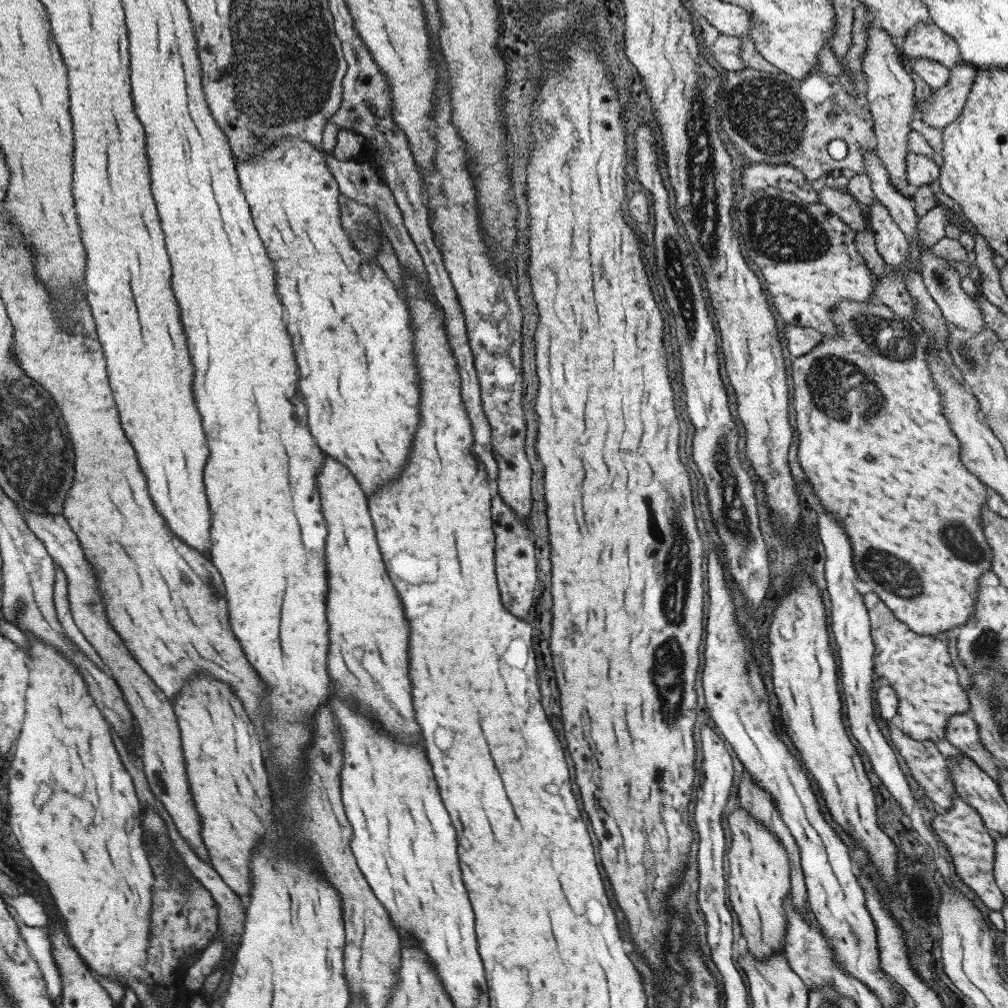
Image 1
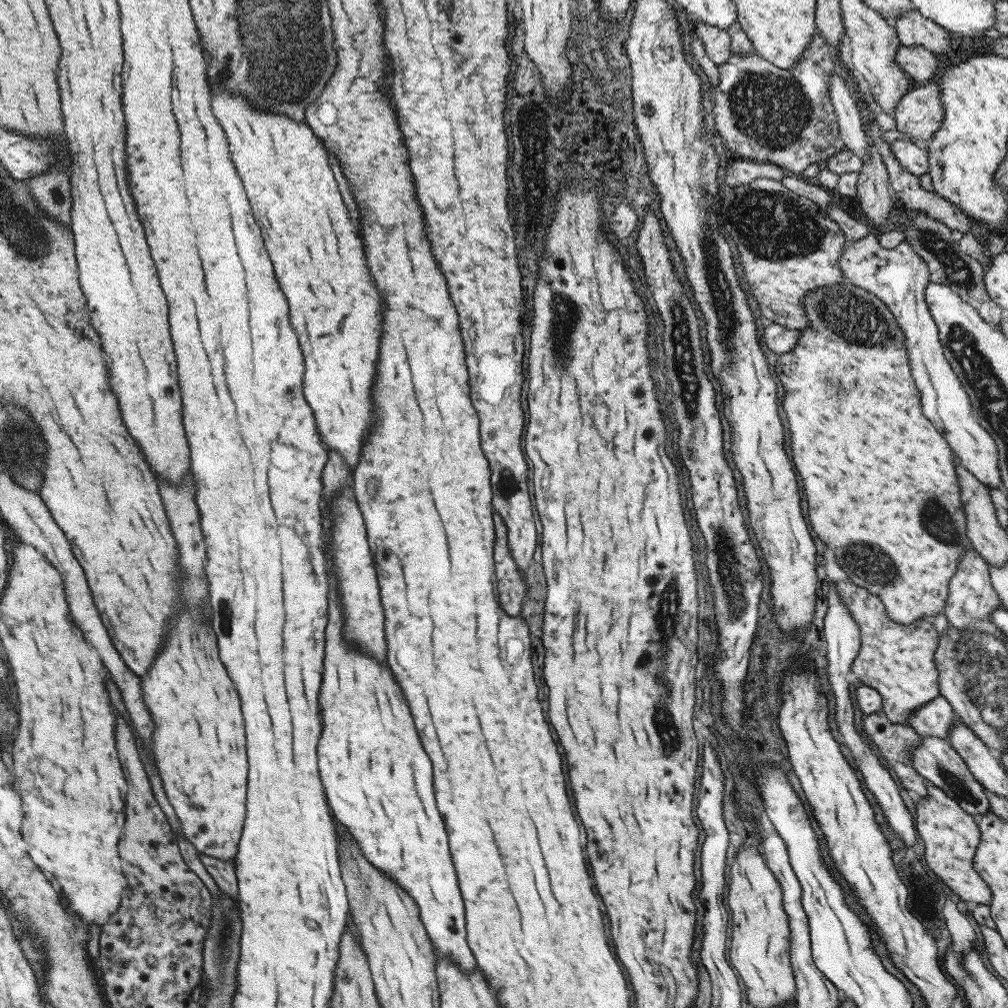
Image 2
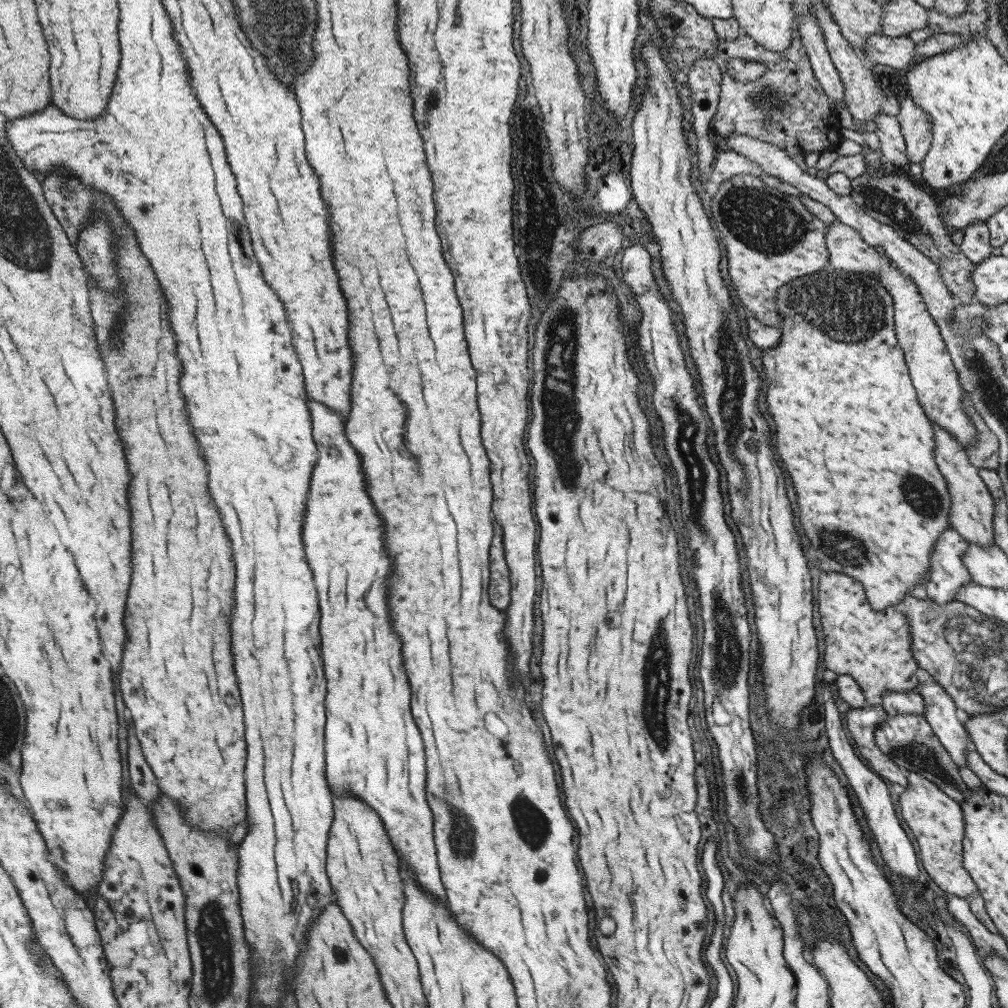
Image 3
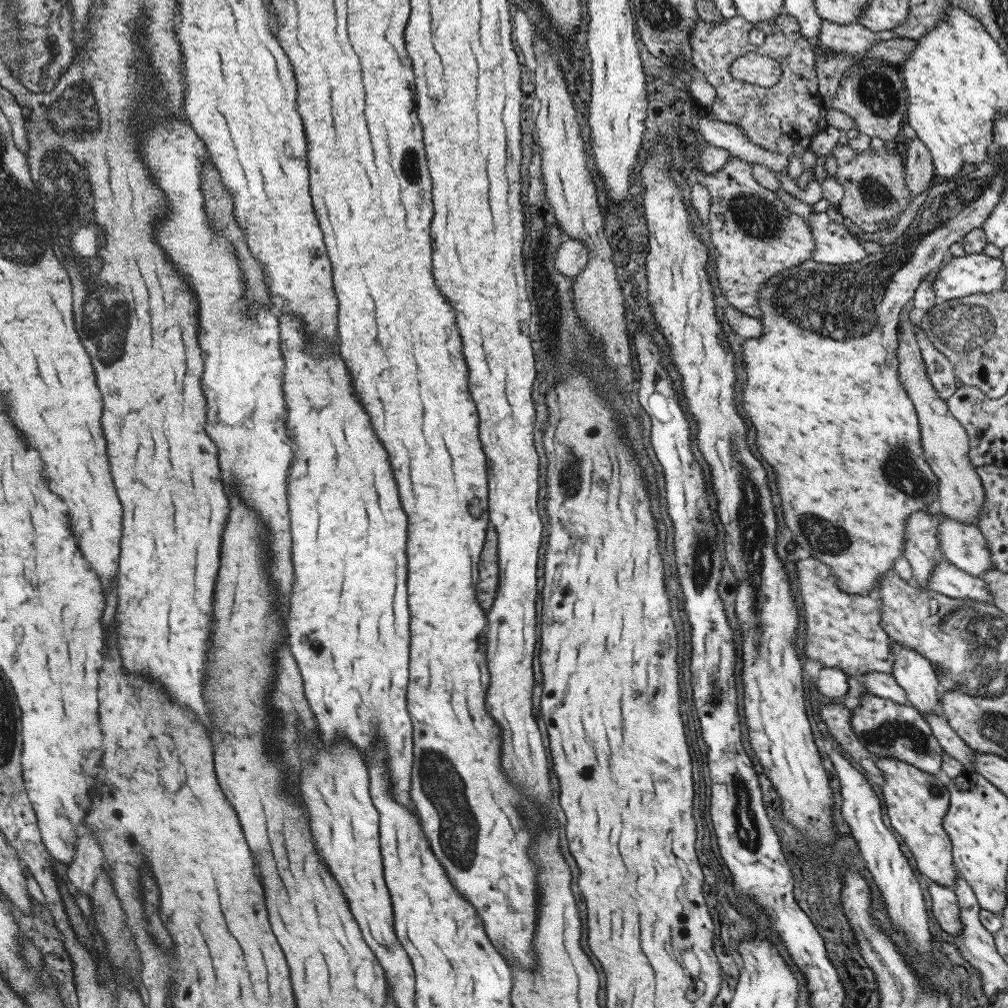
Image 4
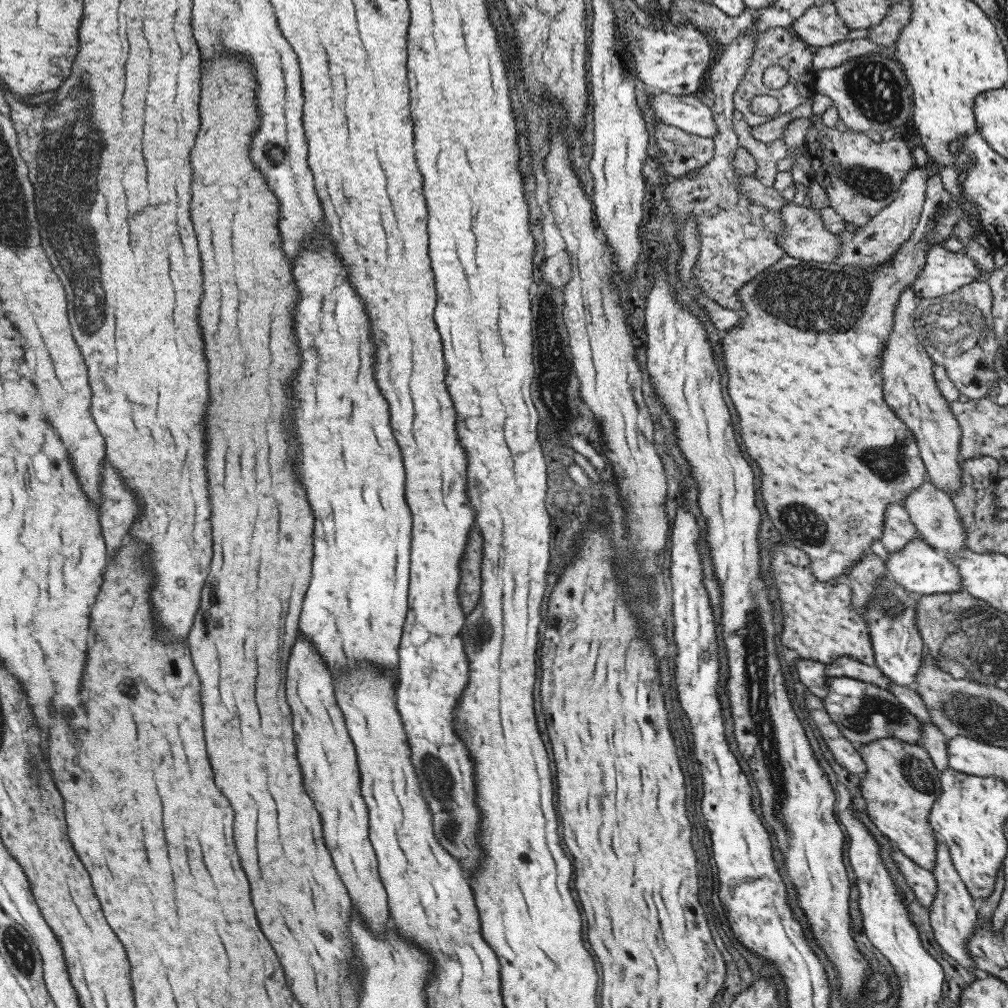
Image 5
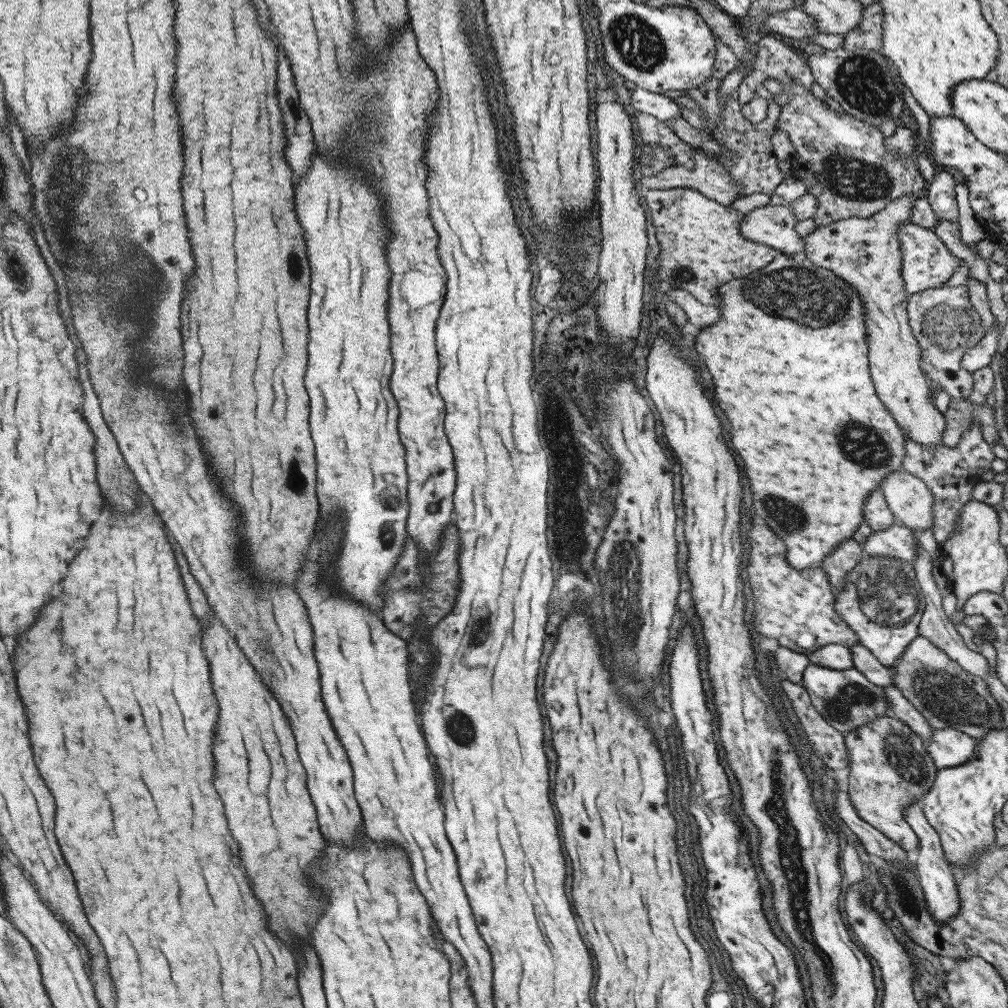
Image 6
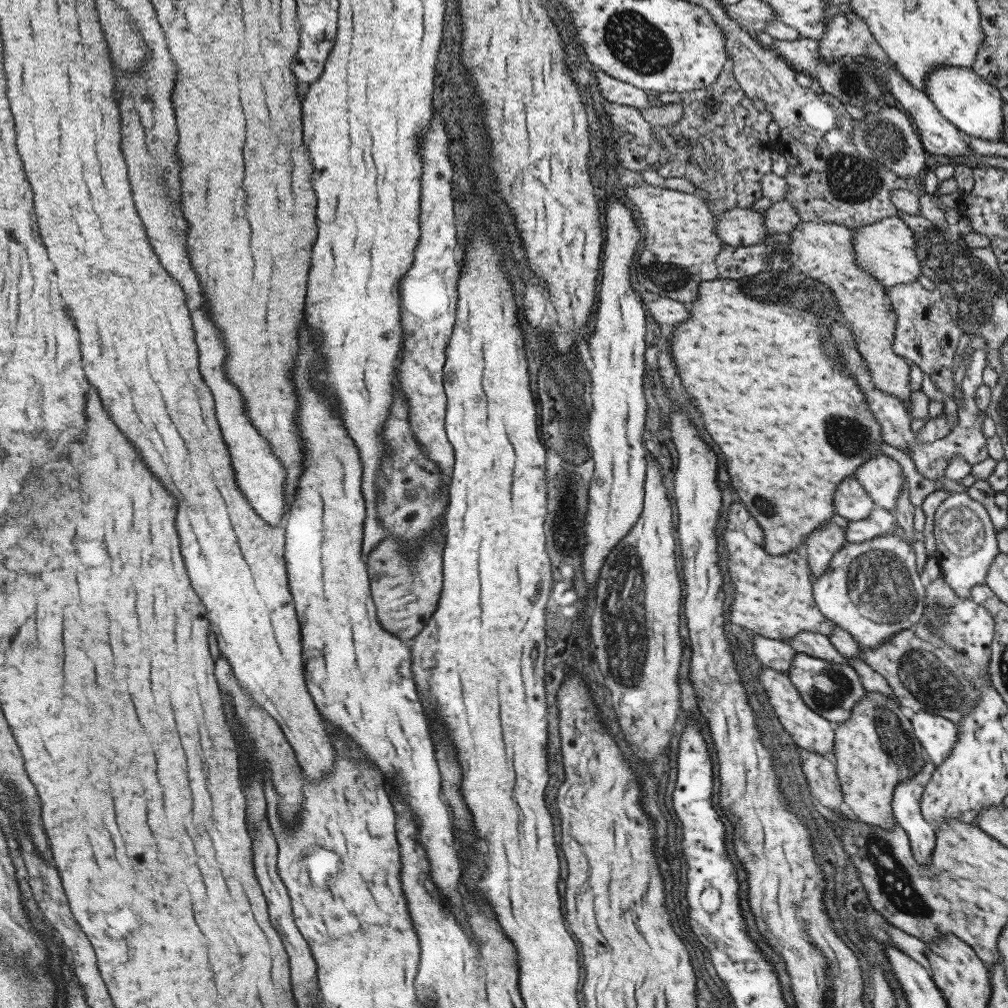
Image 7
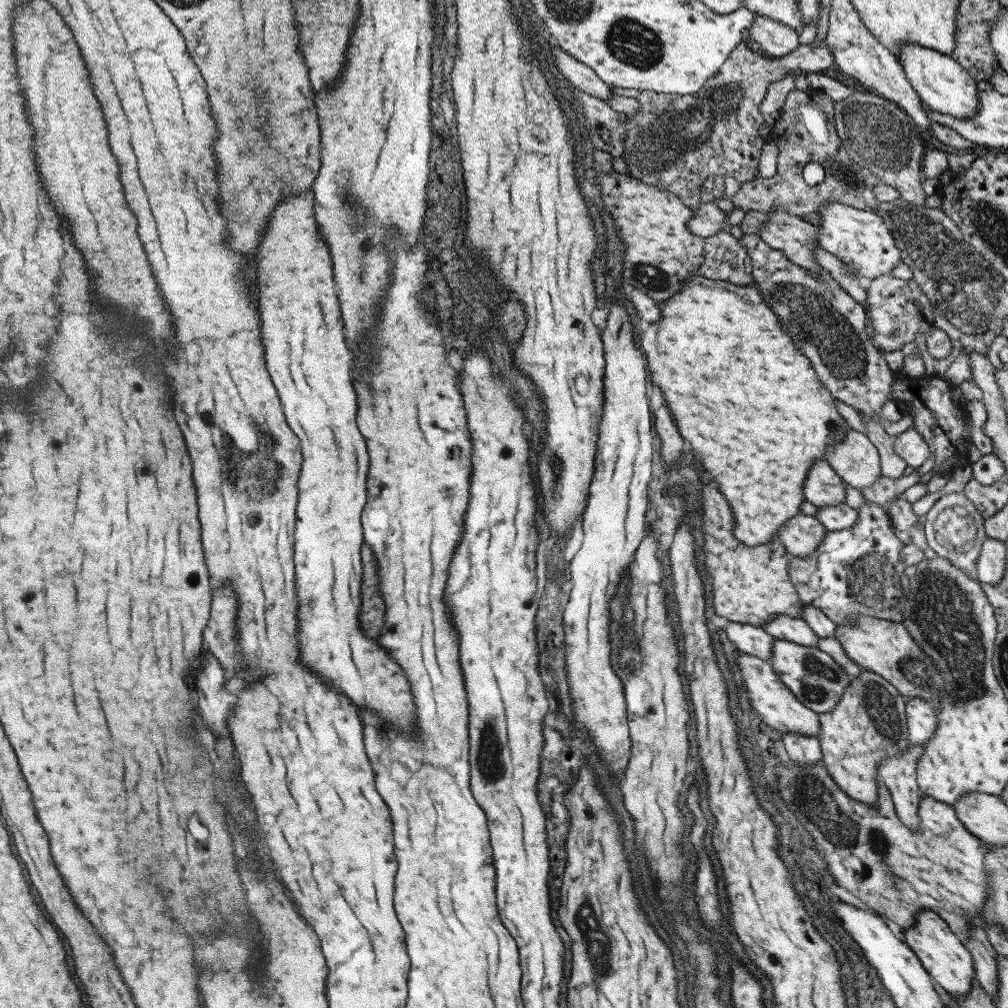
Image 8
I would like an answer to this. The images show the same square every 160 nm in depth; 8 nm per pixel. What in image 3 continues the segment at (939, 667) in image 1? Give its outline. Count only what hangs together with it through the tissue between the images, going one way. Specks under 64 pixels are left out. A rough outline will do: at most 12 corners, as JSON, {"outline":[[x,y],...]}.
{"outline":[[850,576],[817,578],[823,664],[865,704],[918,692],[898,605]]}

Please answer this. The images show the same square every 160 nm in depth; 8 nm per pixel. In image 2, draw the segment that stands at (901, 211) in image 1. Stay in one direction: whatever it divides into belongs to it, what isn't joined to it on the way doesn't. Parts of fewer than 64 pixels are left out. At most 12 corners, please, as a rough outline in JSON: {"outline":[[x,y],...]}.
{"outline":[[842,76],[828,78],[828,97],[844,148],[868,161],[852,92]]}

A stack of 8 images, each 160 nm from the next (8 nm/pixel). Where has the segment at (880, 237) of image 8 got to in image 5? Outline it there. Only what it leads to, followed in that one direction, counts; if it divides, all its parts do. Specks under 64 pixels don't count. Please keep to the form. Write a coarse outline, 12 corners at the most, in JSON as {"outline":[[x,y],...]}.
{"outline":[[933,244],[913,280],[917,300],[951,294],[981,273],[963,252]]}

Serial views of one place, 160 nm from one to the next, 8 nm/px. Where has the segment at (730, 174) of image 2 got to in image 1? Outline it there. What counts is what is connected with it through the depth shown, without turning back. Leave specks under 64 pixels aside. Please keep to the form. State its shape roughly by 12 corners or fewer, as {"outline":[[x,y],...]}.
{"outline":[[745,164],[746,191],[774,186],[817,203],[811,181],[790,165]]}

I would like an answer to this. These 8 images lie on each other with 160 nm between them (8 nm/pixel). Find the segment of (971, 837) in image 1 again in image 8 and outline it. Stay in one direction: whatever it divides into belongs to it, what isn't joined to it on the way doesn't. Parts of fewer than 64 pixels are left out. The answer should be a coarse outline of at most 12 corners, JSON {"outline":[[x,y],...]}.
{"outline":[[861,668],[817,714],[821,764],[876,807],[878,763],[903,754],[905,698]]}

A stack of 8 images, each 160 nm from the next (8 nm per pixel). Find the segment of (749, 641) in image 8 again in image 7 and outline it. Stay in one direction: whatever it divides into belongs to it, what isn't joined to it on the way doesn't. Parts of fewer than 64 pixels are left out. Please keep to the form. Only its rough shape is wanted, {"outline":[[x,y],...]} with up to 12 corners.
{"outline":[[785,641],[750,642],[763,667],[786,674],[795,652]]}

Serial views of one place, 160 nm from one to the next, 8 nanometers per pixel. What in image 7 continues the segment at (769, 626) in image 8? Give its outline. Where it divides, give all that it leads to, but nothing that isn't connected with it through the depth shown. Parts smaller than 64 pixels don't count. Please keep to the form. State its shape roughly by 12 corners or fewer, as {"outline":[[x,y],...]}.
{"outline":[[799,631],[786,643],[795,653],[846,663],[828,637]]}

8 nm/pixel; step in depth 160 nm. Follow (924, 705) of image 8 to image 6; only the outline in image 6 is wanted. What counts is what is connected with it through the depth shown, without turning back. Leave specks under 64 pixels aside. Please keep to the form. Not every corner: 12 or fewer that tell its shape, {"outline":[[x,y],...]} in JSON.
{"outline":[[933,729],[925,748],[936,768],[975,758],[977,740]]}

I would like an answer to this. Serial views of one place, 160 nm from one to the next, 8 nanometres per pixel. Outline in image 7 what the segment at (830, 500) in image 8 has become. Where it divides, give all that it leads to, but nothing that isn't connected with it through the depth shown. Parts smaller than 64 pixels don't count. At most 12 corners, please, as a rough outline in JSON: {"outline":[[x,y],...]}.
{"outline":[[854,477],[832,494],[837,516],[853,522],[876,507]]}

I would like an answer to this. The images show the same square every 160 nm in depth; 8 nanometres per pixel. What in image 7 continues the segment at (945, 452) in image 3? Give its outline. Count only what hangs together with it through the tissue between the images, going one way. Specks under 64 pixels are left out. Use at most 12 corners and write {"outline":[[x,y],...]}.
{"outline":[[799,222],[789,262],[827,287],[873,386],[909,406],[887,289],[855,263],[853,227]]}

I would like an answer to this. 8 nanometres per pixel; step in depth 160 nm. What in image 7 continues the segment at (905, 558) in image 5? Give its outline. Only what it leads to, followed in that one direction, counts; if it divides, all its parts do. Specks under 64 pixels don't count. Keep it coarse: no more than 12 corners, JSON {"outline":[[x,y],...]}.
{"outline":[[879,506],[867,518],[847,521],[845,540],[858,543],[893,533],[893,513]]}

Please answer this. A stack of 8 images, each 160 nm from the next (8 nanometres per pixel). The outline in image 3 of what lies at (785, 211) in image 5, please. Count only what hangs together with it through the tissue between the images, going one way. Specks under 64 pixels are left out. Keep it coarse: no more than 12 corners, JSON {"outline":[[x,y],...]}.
{"outline":[[834,219],[833,270],[891,295],[894,335],[922,411],[963,448],[976,430],[938,327],[896,265]]}

